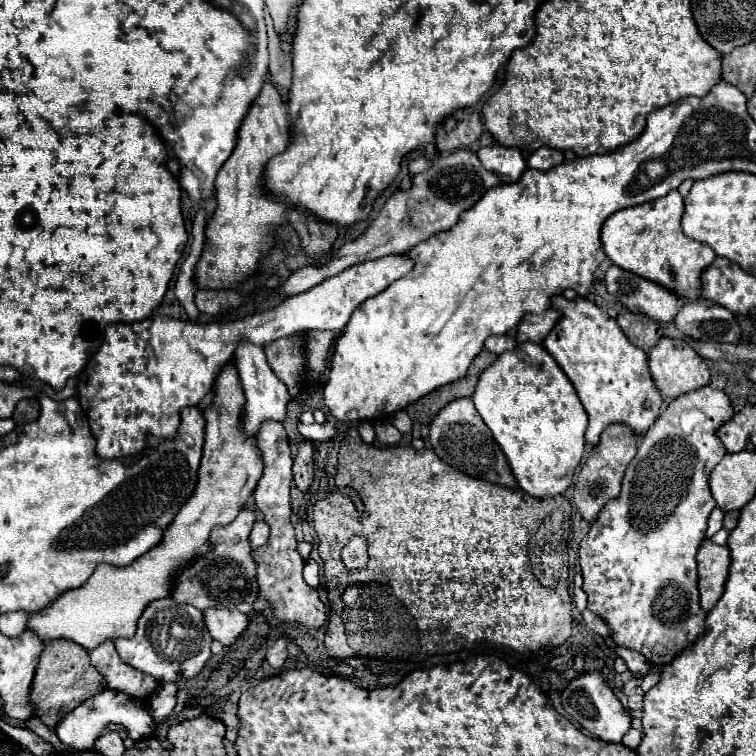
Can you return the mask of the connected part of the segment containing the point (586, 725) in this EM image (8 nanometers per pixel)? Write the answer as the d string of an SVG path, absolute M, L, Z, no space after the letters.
M586 673L574 679L564 691L562 691L562 707L564 711L580 723L582 729L586 729L590 735L606 741L606 743L622 743L622 737L632 727L632 717L622 707L618 697L612 693L612 689L604 683L604 679L598 673Z

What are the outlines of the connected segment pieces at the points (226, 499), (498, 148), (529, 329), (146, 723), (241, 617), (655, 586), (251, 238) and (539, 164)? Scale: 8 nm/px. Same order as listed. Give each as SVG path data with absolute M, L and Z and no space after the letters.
M224 365L216 377L214 403L206 409L206 441L194 493L168 523L162 533L162 541L138 559L134 559L128 567L100 563L84 585L68 589L46 609L30 613L26 627L28 631L36 631L42 641L74 641L86 651L92 651L106 639L132 639L136 635L136 625L144 609L152 601L170 597L180 571L212 551L212 529L232 523L236 519L238 511L252 497L262 477L262 463L260 453L256 451L256 439L248 443L248 439L240 435L238 415L242 405L244 393L236 375L236 367Z
M498 143L480 147L478 159L482 161L482 165L488 171L492 171L496 175L504 175L504 177L500 177L504 183L514 183L516 179L520 179L520 175L526 169L526 161L524 161L520 149L504 147Z
M548 309L540 315L528 315L522 319L520 327L518 327L518 343L524 341L532 341L532 343L542 343L546 339L546 335L554 329L554 325L560 319L560 311L556 309Z
M106 689L106 691L86 699L84 703L80 703L68 715L64 715L64 719L56 727L56 735L64 745L68 745L68 747L72 747L76 751L94 751L96 739L102 735L102 731L110 723L124 725L128 729L128 735L132 739L136 739L136 741L142 739L142 737L152 735L152 731L154 731L154 721L152 721L152 717L148 715L148 711L142 707L142 703L138 699L132 699L132 697L128 697L128 695L120 693L120 691Z
M206 609L204 621L212 639L220 641L222 645L232 645L246 631L250 617L230 609Z
M710 385L670 401L660 419L640 439L638 453L626 469L620 497L604 505L598 521L592 523L590 533L580 543L578 563L584 577L582 589L588 595L588 609L608 623L618 647L642 653L652 665L670 663L674 655L704 633L706 613L700 609L696 587L696 551L704 541L708 515L716 507L708 477L726 455L718 429L732 415L734 407L730 397Z
M264 83L260 95L252 101L240 129L238 143L218 171L216 177L216 201L218 209L206 229L206 245L202 259L196 267L198 287L222 289L242 281L256 269L256 263L266 255L274 243L268 225L280 225L284 221L286 207L266 199L262 191L264 165L270 157L282 153L288 147L290 139L290 121L288 109L272 83Z
M540 147L538 151L534 151L528 157L528 167L540 169L540 171L548 171L548 169L556 167L562 161L564 161L564 153L562 151L556 151L552 147Z

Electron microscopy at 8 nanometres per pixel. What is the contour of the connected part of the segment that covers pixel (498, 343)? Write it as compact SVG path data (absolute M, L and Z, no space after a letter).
M492 335L492 337L486 341L484 347L486 347L488 351L500 355L500 353L504 353L504 351L514 351L516 345L518 345L516 339L510 337L510 335Z

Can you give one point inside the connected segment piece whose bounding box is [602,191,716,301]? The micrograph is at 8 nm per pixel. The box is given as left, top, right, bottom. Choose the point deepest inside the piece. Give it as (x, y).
(647, 239)

